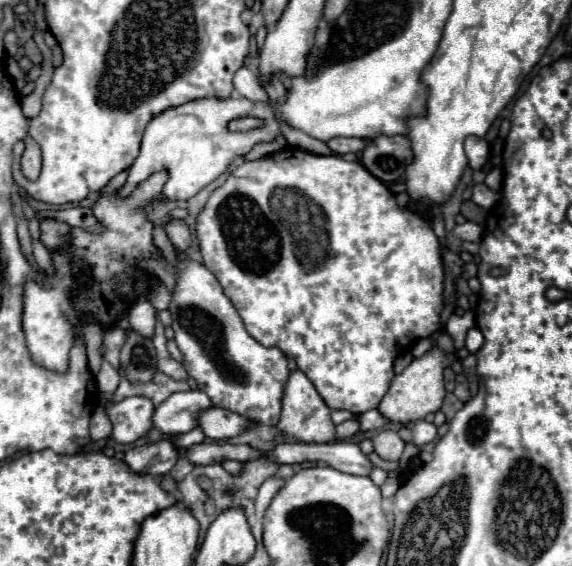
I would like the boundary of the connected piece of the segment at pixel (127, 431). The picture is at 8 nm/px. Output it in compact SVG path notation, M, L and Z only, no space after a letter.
M129 397L119 403L105 401L103 405L113 423L111 437L117 443L135 443L151 429L151 415L155 407L147 397Z

